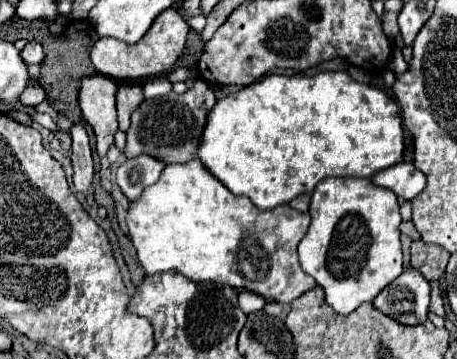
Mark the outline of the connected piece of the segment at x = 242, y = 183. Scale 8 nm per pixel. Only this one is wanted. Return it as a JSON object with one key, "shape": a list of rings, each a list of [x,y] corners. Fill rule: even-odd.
{"shape":[[[321,72],[321,74],[315,74],[311,78],[273,74],[273,76],[267,76],[261,82],[251,84],[245,90],[241,90],[237,94],[229,94],[227,98],[217,102],[217,106],[207,116],[207,126],[205,126],[205,132],[203,132],[203,146],[199,148],[199,158],[207,166],[207,170],[213,176],[217,176],[235,196],[247,196],[259,210],[273,210],[275,206],[289,204],[299,194],[313,192],[315,186],[325,178],[331,178],[331,176],[361,176],[361,178],[369,178],[375,172],[385,170],[387,166],[395,166],[395,164],[399,164],[403,160],[403,148],[405,146],[403,146],[403,126],[401,126],[399,106],[383,90],[377,90],[373,86],[355,82],[355,80],[349,78],[347,72]]]}

